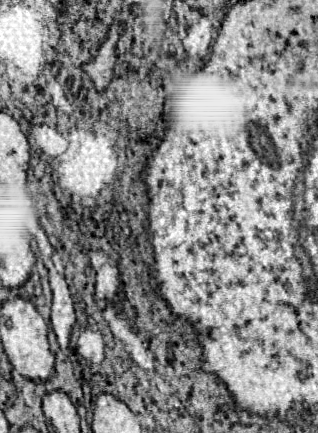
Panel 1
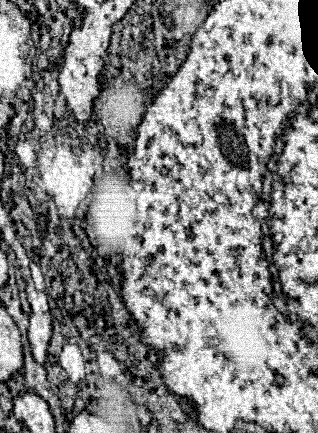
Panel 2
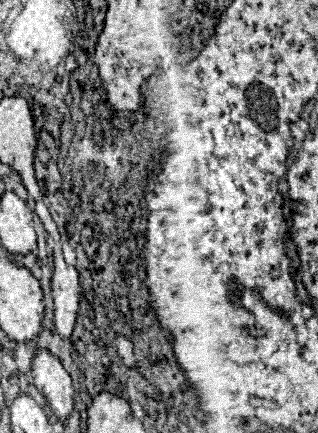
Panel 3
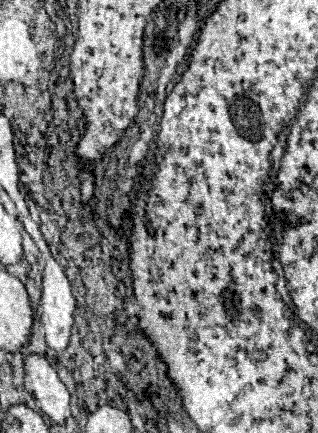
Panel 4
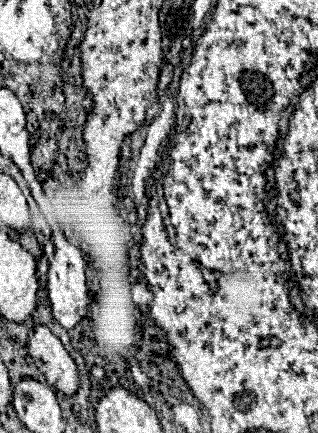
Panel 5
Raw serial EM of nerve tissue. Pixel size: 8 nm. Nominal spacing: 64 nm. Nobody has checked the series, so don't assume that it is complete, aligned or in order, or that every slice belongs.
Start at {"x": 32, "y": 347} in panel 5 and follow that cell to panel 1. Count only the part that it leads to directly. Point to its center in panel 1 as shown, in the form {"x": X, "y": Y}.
{"x": 64, "y": 422}

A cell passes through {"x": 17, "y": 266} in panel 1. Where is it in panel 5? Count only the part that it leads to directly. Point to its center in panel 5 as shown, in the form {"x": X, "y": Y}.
{"x": 13, "y": 210}

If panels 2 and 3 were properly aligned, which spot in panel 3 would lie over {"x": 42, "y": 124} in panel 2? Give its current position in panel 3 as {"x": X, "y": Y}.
{"x": 81, "y": 99}

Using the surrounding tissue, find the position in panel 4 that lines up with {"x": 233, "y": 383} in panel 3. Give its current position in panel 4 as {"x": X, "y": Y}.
{"x": 237, "y": 401}

